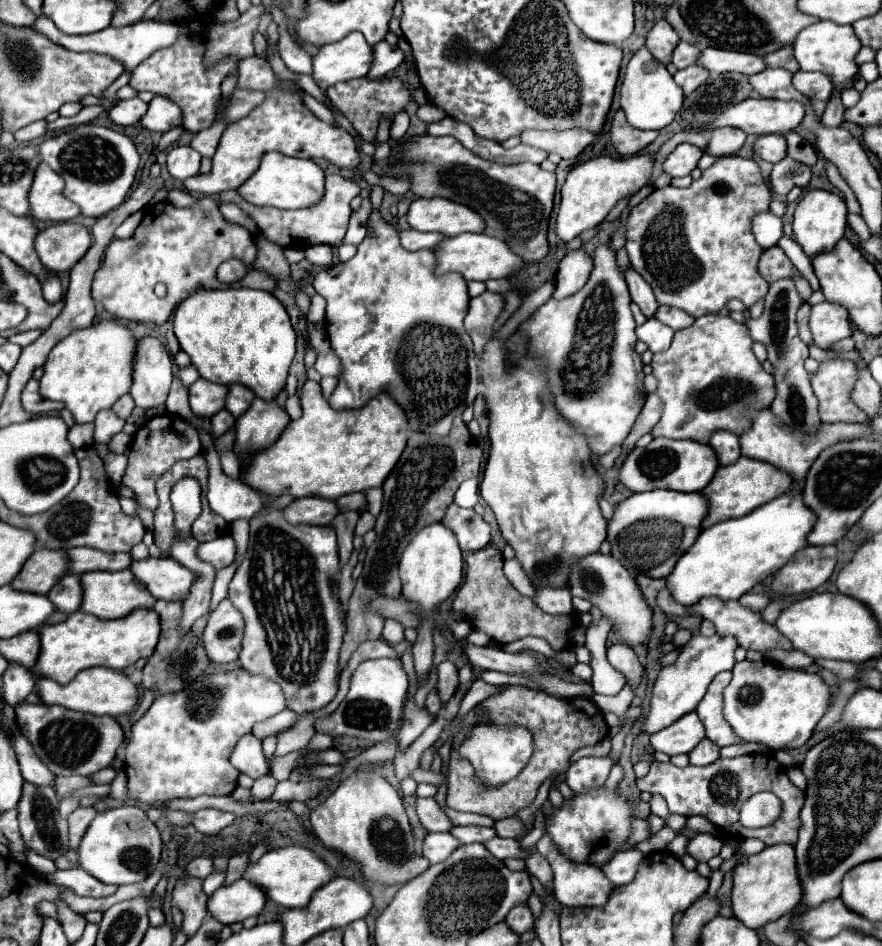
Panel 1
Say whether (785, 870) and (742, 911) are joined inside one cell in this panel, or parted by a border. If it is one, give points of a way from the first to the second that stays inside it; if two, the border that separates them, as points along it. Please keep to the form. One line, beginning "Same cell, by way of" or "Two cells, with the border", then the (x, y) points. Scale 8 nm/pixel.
Same cell, by way of (785, 872)

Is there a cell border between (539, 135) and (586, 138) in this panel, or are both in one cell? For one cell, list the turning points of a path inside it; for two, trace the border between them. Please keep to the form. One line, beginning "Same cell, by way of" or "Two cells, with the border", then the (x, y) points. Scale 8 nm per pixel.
Same cell, by way of (562, 142)

